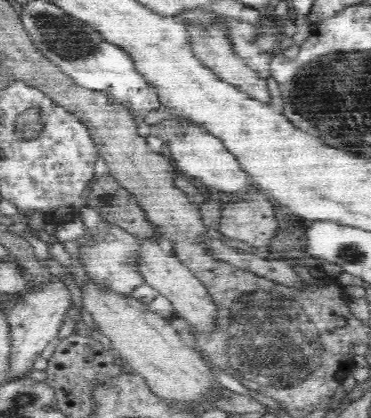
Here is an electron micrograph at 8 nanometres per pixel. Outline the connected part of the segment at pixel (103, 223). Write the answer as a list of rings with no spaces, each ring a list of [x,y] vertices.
[[[85,206],[78,215],[83,222],[83,233],[74,240],[64,243],[70,257],[80,260],[84,270],[104,289],[128,294],[134,288],[142,286],[145,280],[138,267],[138,256],[142,250],[140,239],[123,228],[108,223],[98,211],[88,206]]]

